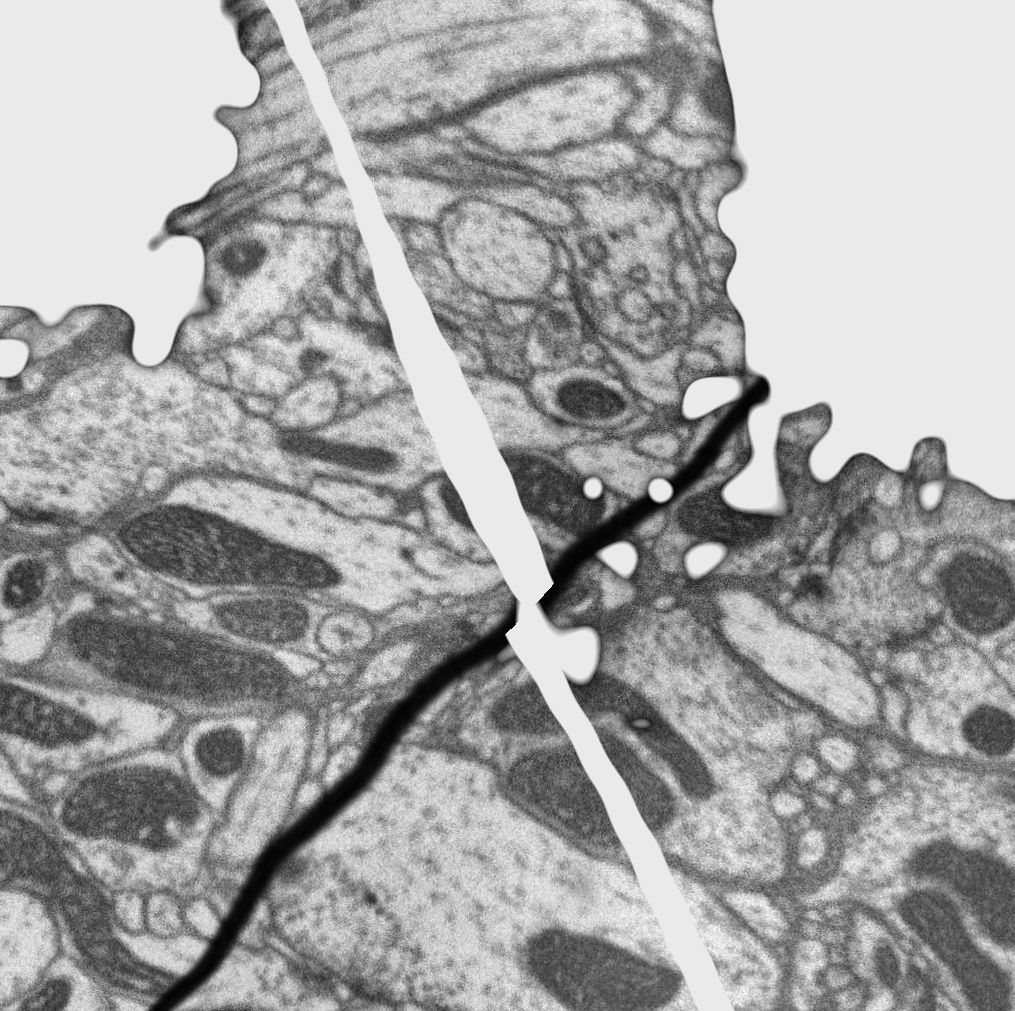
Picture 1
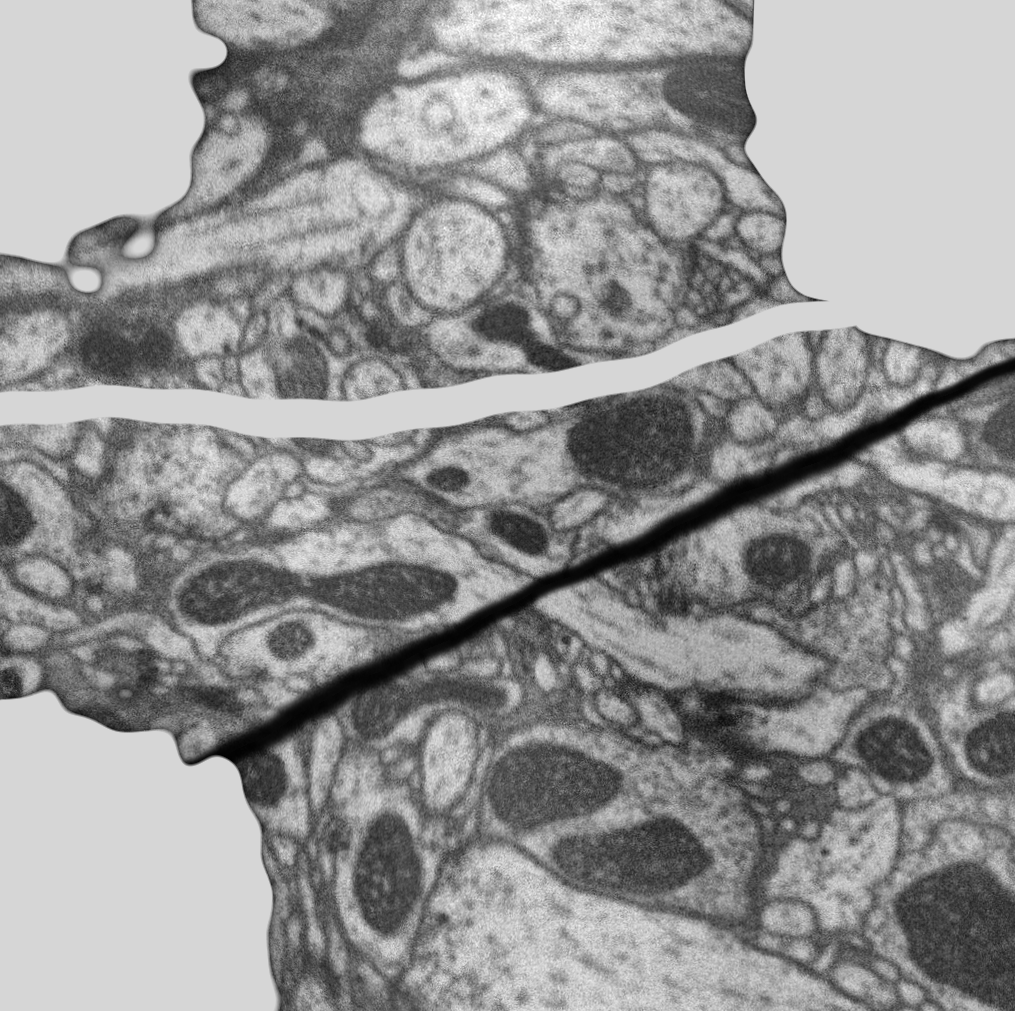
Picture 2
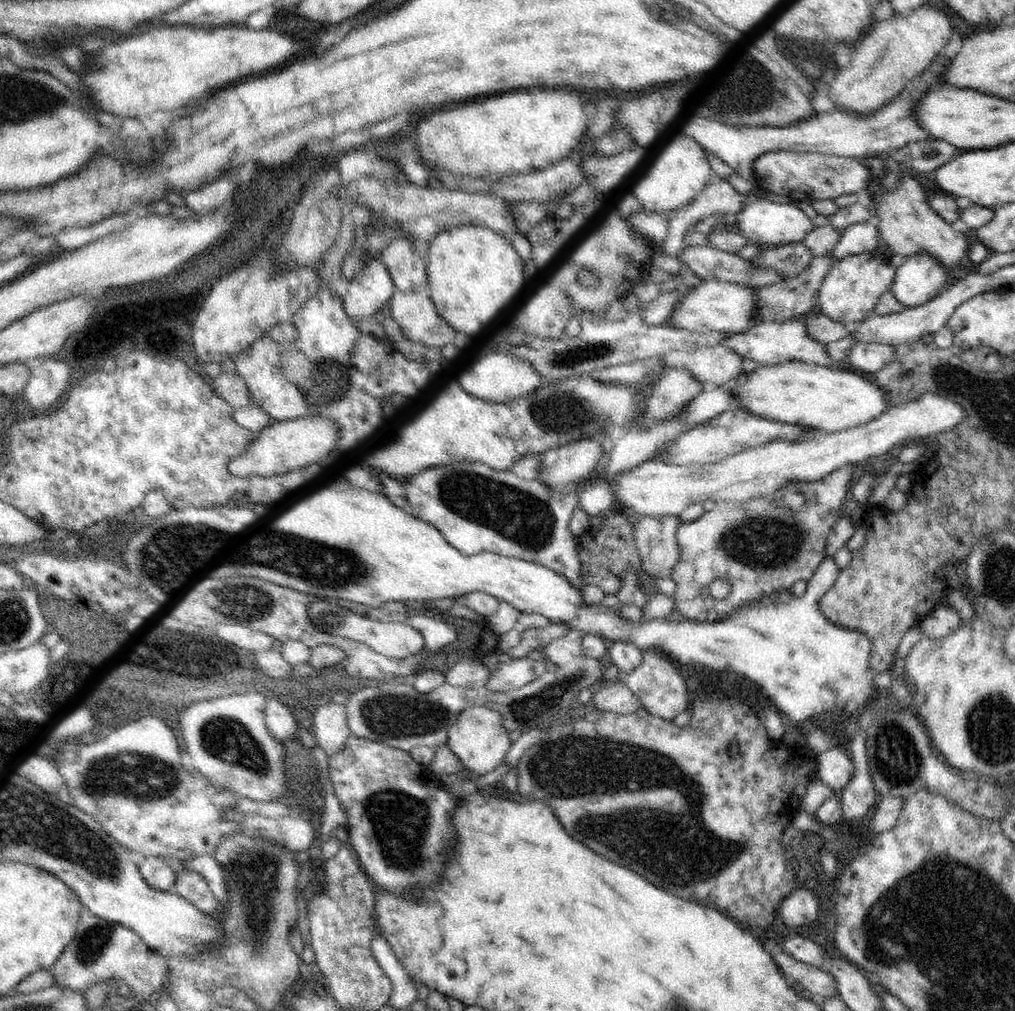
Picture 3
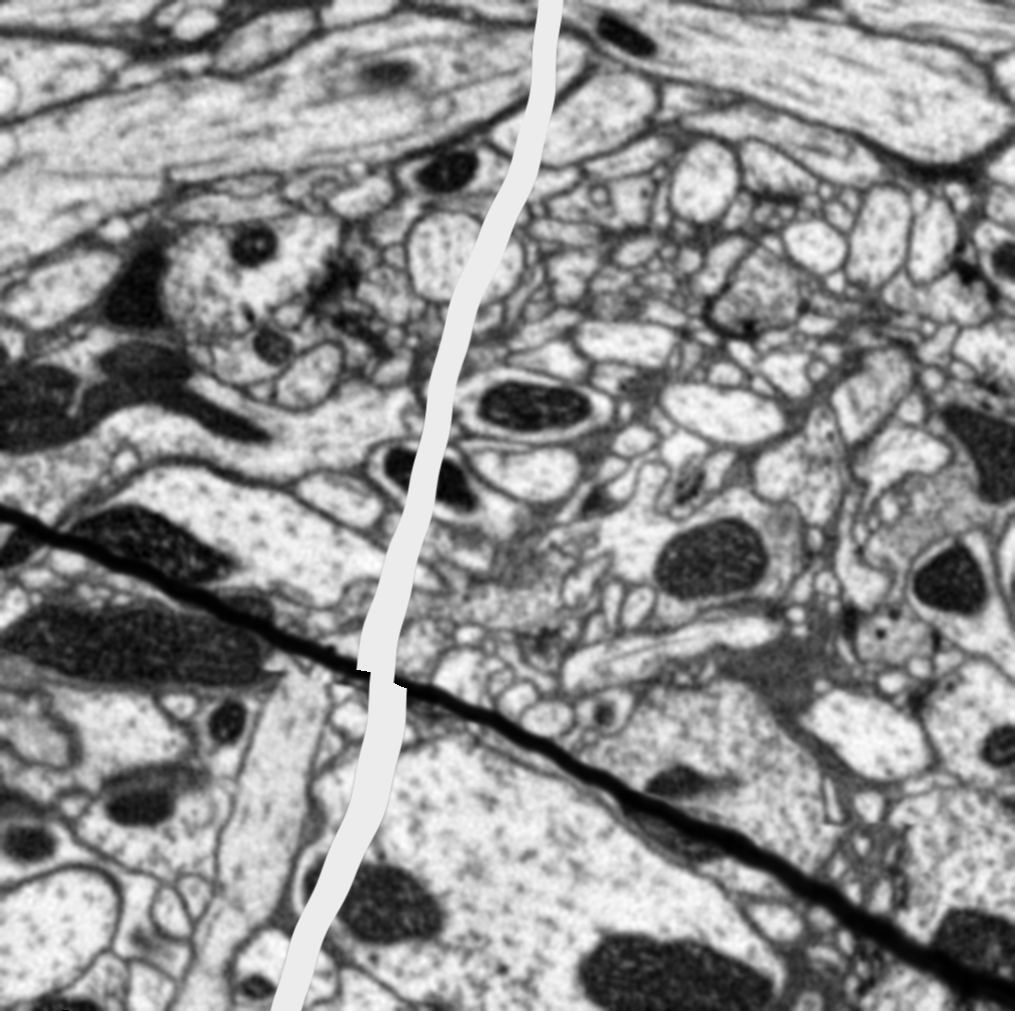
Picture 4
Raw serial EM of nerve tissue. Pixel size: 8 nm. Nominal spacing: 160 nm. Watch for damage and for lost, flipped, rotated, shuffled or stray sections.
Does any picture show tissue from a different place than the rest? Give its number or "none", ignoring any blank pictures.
none

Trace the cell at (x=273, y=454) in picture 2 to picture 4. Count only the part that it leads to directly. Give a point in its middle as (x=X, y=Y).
(x=306, y=384)

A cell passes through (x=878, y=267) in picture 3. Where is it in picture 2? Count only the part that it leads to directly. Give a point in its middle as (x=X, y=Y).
(x=842, y=361)

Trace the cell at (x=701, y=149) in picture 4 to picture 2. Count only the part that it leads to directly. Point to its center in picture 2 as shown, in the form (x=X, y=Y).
(x=683, y=199)

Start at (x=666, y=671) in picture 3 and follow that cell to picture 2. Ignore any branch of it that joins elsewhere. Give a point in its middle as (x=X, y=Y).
(x=656, y=715)

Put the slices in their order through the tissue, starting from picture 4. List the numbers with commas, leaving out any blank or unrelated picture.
4, 1, 3, 2

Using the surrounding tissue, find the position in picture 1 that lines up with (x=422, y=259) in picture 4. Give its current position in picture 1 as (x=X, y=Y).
(x=471, y=250)

